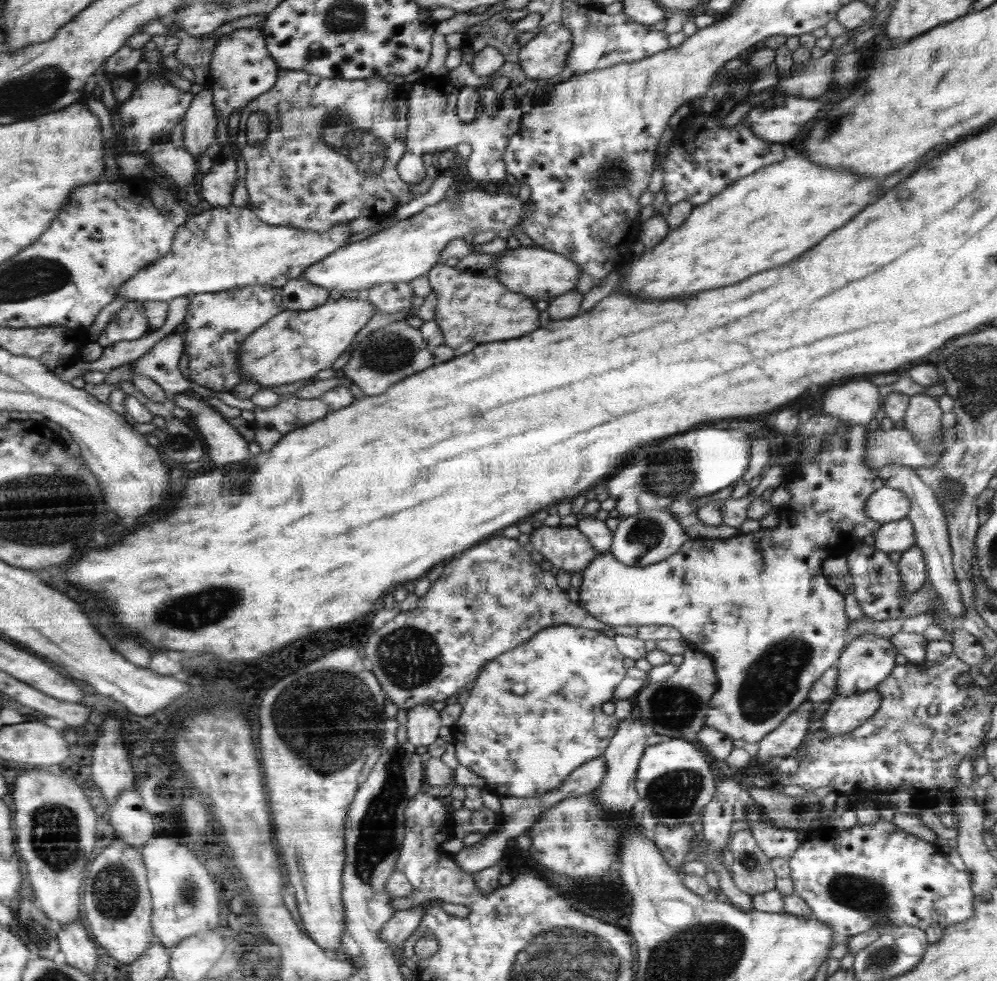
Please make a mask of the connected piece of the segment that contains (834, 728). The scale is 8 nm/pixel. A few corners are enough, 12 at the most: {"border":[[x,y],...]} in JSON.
{"border":[[876,688],[836,695],[819,730],[828,737],[854,731],[876,714]]}

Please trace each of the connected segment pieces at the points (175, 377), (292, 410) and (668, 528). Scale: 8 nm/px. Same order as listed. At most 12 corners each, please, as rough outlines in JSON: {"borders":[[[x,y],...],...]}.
{"borders":[[[175,332],[135,361],[170,394],[189,392],[180,370],[185,336]],[[348,387],[318,398],[281,398],[255,406],[255,441],[263,452],[279,440],[347,407]],[[656,507],[620,519],[611,553],[650,566],[690,536],[675,513]]]}

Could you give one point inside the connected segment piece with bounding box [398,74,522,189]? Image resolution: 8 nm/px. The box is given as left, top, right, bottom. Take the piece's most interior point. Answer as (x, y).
(434, 126)

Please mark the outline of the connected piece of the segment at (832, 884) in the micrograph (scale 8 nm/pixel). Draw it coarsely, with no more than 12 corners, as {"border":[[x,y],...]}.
{"border":[[886,820],[805,839],[794,893],[838,940],[972,918],[971,880]]}

